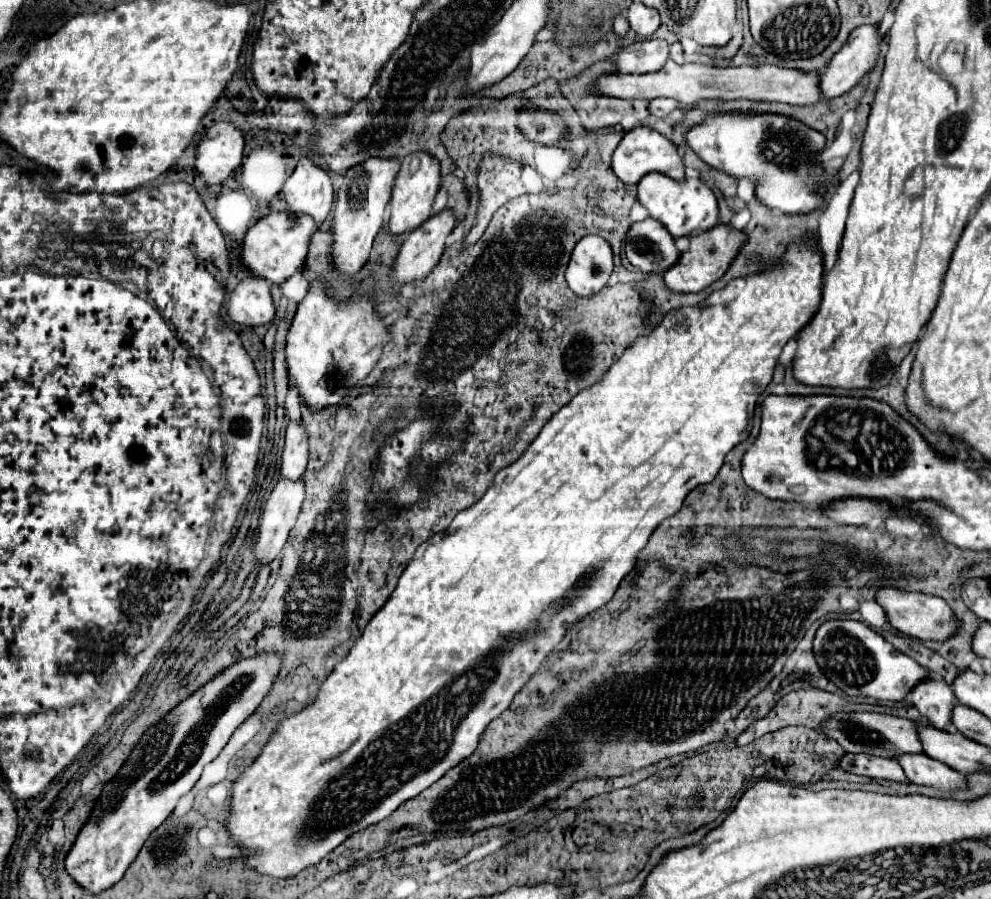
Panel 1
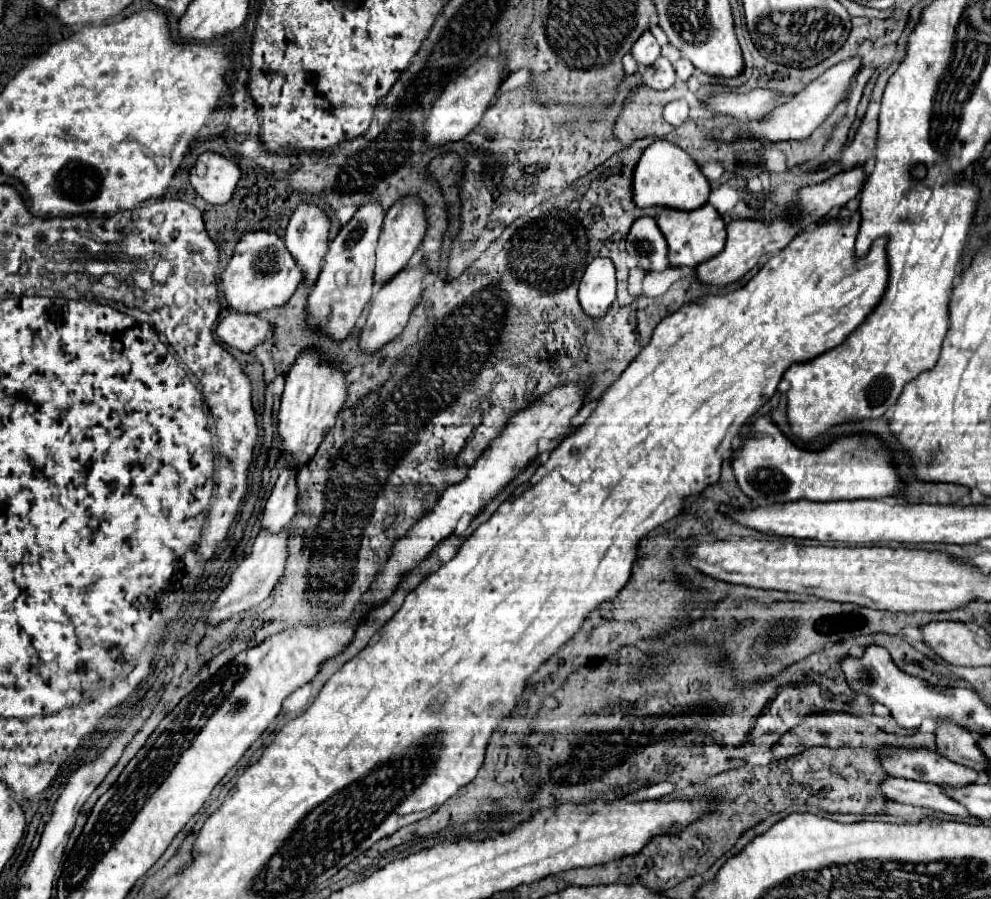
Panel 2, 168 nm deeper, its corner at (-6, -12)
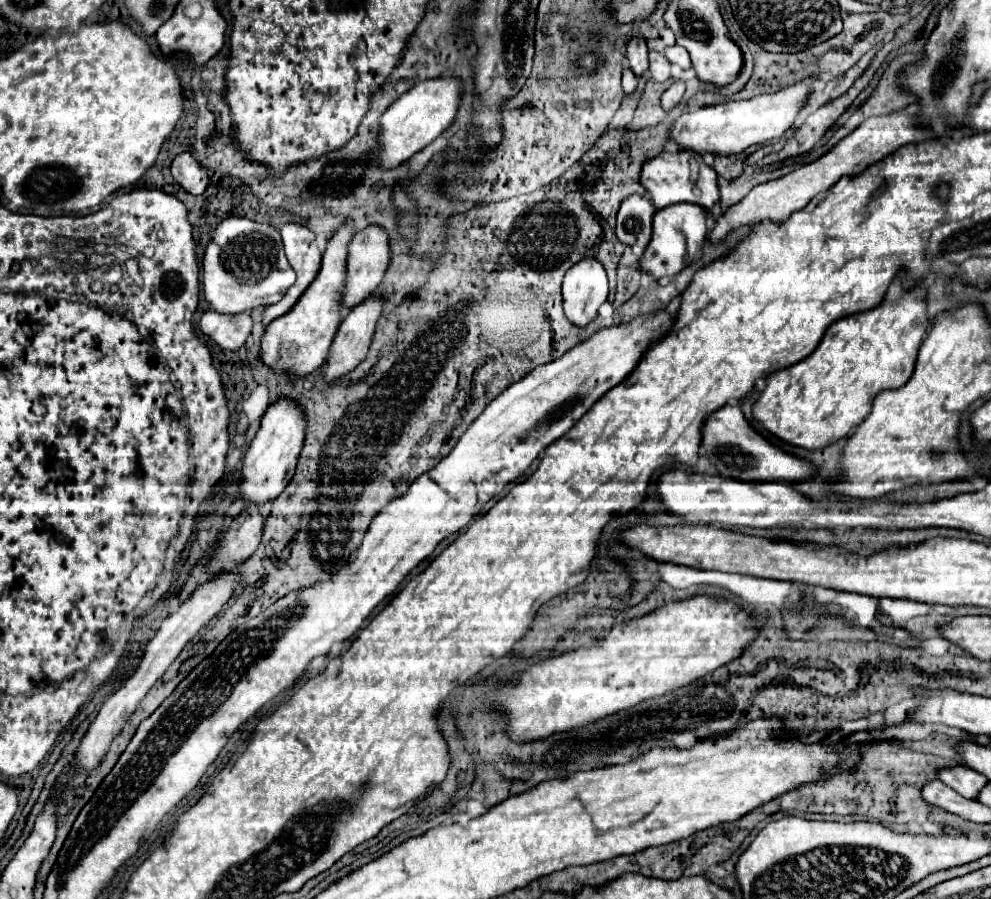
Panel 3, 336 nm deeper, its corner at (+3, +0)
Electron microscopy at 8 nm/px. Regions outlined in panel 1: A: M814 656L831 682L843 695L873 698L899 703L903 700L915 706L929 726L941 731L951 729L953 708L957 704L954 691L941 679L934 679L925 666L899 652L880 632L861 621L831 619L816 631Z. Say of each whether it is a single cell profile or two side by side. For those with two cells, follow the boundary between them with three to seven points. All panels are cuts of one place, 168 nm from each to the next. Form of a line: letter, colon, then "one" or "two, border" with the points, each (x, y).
A: two, border (932, 677), (920, 681), (910, 691), (907, 698)

